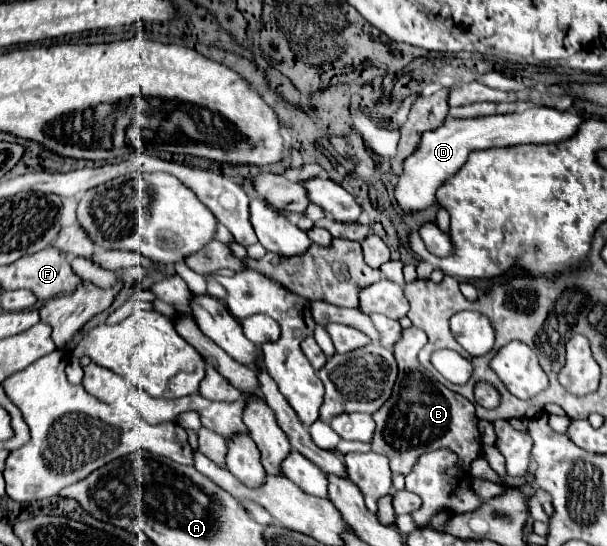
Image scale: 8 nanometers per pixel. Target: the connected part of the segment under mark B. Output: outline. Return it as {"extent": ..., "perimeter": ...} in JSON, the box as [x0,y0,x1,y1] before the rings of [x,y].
{"extent":[370,327,482,475],"perimeter":[[[418,327],[404,329],[402,339],[394,345],[398,379],[386,405],[372,413],[372,419],[376,421],[376,431],[370,443],[372,451],[390,459],[394,475],[408,475],[414,461],[418,461],[422,453],[448,447],[458,455],[458,465],[470,473],[472,461],[482,455],[482,437],[476,427],[478,417],[474,413],[474,405],[442,383],[432,383],[428,377],[424,377],[424,369],[418,363],[418,353],[424,345],[426,333],[422,333]]]}

